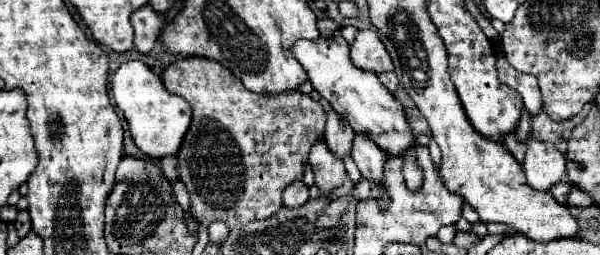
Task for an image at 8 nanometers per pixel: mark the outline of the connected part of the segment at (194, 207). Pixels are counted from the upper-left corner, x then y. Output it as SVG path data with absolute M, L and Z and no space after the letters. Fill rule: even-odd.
M197 56L171 64L163 74L163 84L167 92L185 98L193 108L193 122L177 156L179 178L191 198L191 214L205 226L221 220L229 228L273 216L283 206L281 194L287 184L303 178L311 146L323 140L327 120L323 106L301 92L285 92L279 96L249 92L223 64Z

